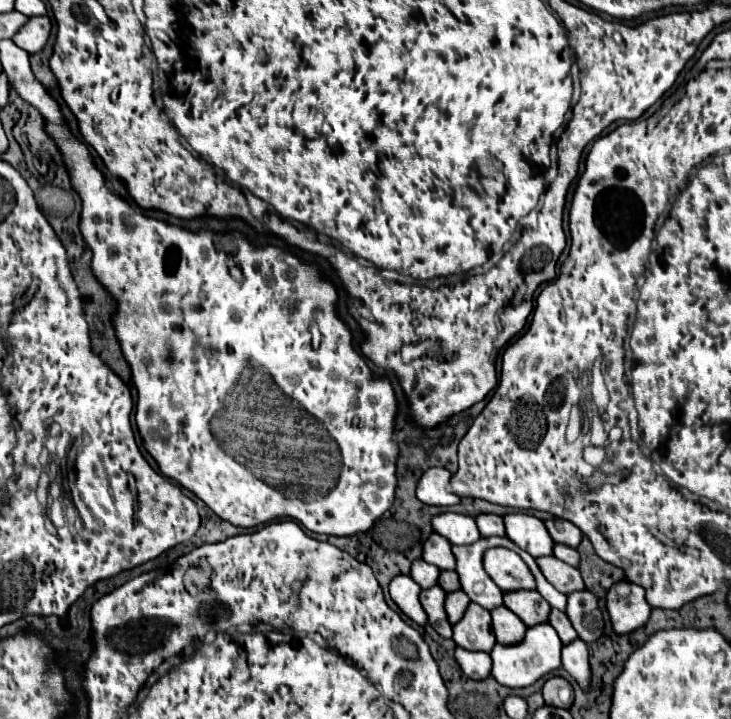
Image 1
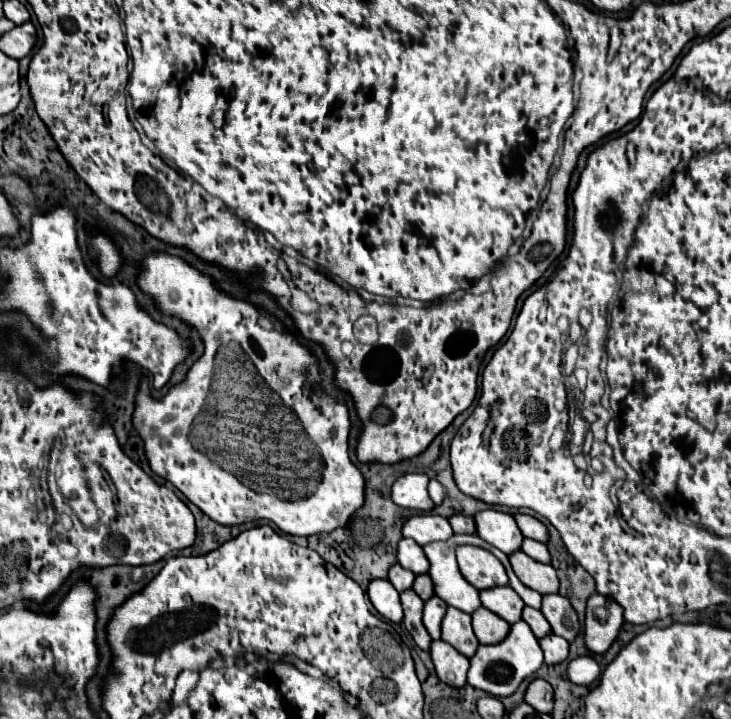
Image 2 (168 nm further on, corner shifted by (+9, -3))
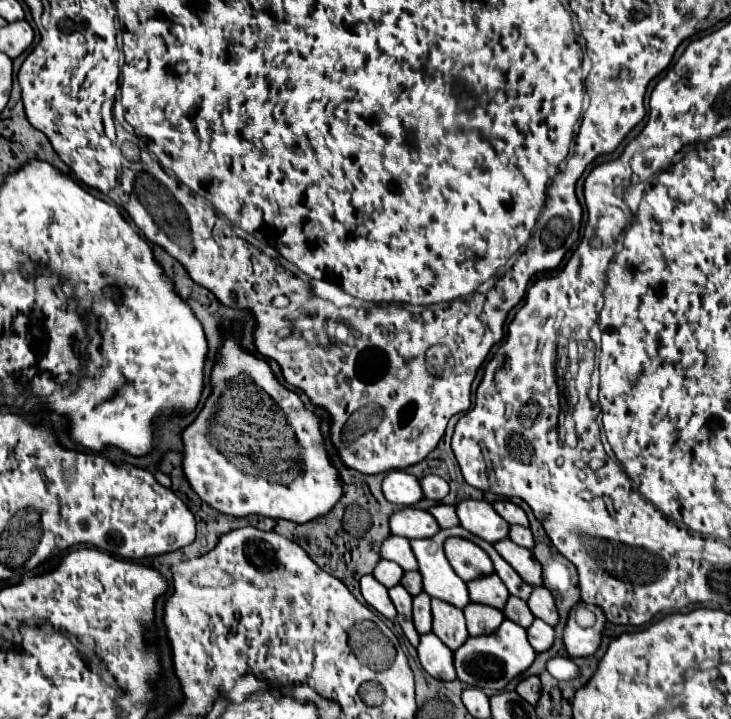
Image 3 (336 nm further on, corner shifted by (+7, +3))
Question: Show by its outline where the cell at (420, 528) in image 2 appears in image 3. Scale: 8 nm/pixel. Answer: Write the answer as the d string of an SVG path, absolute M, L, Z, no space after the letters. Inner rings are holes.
M405 507L393 513L389 525L393 535L401 535L409 539L425 539L441 531L437 519L429 511L419 507Z

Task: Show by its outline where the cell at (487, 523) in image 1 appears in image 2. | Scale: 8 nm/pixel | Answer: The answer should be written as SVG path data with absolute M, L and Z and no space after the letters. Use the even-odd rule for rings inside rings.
M451 515L447 517L449 523L451 523L451 529L453 533L475 533L475 523L471 517L465 517L465 515Z

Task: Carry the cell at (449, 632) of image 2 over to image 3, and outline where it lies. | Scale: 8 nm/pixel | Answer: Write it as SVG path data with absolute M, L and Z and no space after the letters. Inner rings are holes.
M431 599L433 609L433 633L449 647L459 649L469 637L463 609L453 607L441 599Z

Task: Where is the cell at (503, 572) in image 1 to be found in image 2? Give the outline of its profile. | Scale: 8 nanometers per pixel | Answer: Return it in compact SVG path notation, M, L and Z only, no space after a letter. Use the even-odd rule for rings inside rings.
M461 545L455 549L455 553L457 553L457 565L461 575L475 589L481 591L481 589L491 589L509 583L501 561L489 551L475 545Z

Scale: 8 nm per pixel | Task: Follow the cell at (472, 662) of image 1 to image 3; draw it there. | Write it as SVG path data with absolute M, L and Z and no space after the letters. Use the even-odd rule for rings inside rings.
M435 633L421 635L421 643L417 647L417 655L419 655L419 661L421 661L423 669L431 677L441 679L441 681L457 679L453 651Z

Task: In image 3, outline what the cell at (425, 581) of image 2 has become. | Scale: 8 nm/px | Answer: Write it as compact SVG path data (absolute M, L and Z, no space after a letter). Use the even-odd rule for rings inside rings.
M407 571L405 577L401 579L401 585L411 593L411 595L419 595L423 591L423 577L419 571Z

